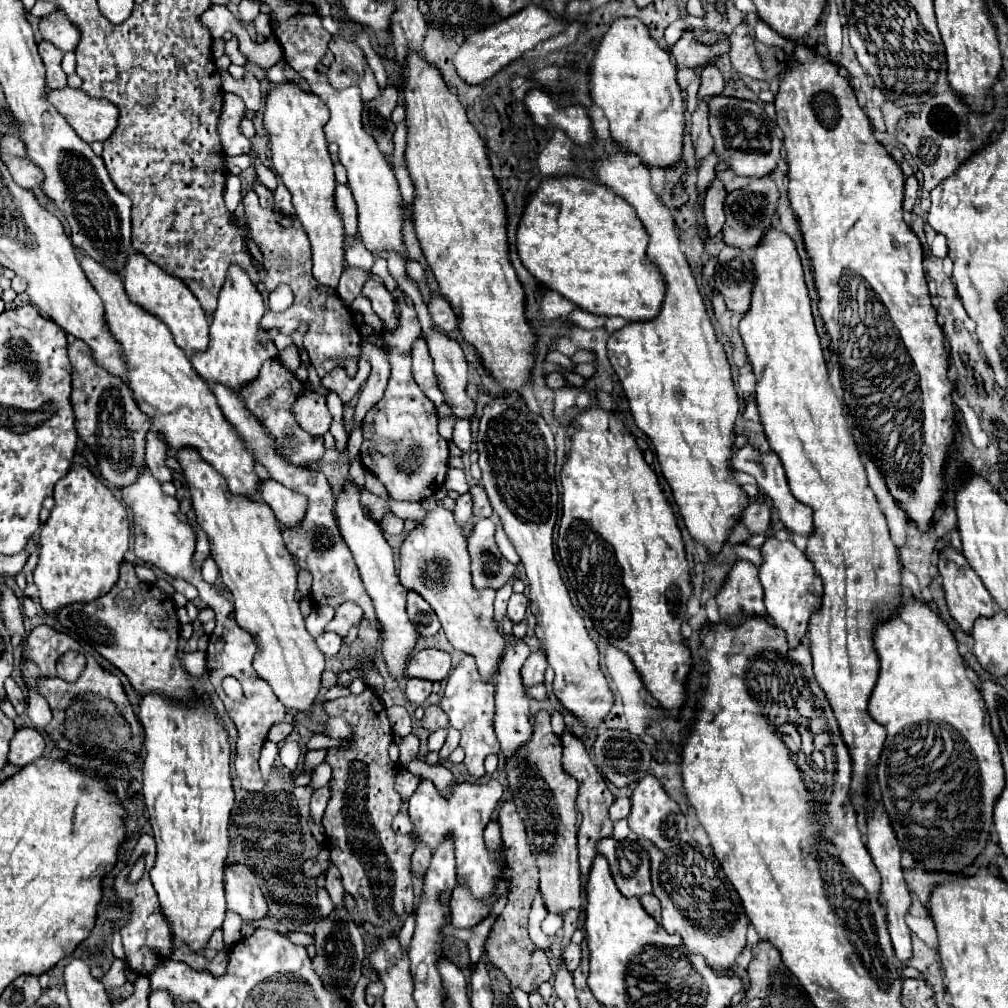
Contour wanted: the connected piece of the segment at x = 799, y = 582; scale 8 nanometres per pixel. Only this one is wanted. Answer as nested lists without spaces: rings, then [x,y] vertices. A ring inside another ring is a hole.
[[[767,538],[761,550],[765,562],[759,568],[759,578],[765,590],[767,614],[771,622],[787,634],[789,646],[797,648],[809,632],[809,622],[813,612],[821,608],[821,596],[823,596],[821,578],[813,570],[813,562],[807,560],[805,552],[801,552],[791,540],[781,542],[777,538]]]

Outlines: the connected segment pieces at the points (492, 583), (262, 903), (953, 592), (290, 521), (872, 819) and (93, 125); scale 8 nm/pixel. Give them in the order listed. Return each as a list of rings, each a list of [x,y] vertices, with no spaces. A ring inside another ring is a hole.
[[[491,518],[477,520],[473,532],[469,534],[469,554],[475,588],[495,588],[499,590],[511,574],[515,574],[515,564],[507,562],[495,544],[495,526]]]
[[[227,866],[225,870],[225,896],[227,908],[237,912],[245,922],[261,920],[267,916],[267,900],[247,866]]]
[[[951,546],[947,550],[943,550],[943,554],[939,556],[939,574],[943,578],[943,590],[945,590],[949,612],[963,632],[971,634],[977,618],[991,618],[993,614],[997,614],[999,608],[997,608],[997,604],[993,604],[989,590],[981,584],[979,576],[973,572],[973,568],[969,568],[969,562],[965,560],[965,556],[955,552]]]
[[[265,480],[261,482],[261,500],[275,512],[277,520],[285,528],[297,528],[307,510],[307,496],[301,496],[299,492],[289,492],[285,490],[283,484],[275,480]]]
[[[869,804],[869,814],[867,814],[867,850],[871,854],[871,860],[873,860],[873,864],[877,868],[877,872],[881,874],[881,900],[883,900],[883,906],[887,910],[887,922],[889,922],[889,932],[891,932],[895,956],[899,958],[899,962],[907,962],[913,956],[911,930],[905,924],[905,916],[907,916],[907,912],[911,908],[911,892],[909,892],[909,886],[905,884],[905,878],[903,878],[901,848],[897,844],[897,838],[893,834],[893,828],[891,828],[891,824],[887,820],[887,814],[881,808],[881,804]]]
[[[81,88],[51,90],[49,102],[53,102],[85,142],[105,142],[117,128],[117,106],[109,100],[91,98]]]

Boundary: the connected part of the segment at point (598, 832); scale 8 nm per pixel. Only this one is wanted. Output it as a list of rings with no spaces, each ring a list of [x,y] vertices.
[[[569,732],[563,734],[563,766],[565,772],[569,772],[571,776],[575,776],[575,780],[579,782],[579,796],[577,796],[577,808],[583,814],[583,822],[577,830],[577,838],[579,838],[579,868],[581,868],[581,886],[585,888],[587,878],[589,878],[589,870],[591,864],[595,860],[597,852],[597,842],[601,838],[609,838],[613,832],[613,822],[609,818],[609,804],[613,804],[613,794],[609,792],[603,776],[599,774],[599,770],[595,768],[595,764],[591,762],[585,746],[581,744],[581,740],[577,740],[575,736],[571,736]]]

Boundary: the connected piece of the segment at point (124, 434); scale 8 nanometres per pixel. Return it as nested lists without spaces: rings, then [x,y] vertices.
[[[85,342],[69,344],[69,360],[73,364],[73,410],[75,430],[79,438],[93,450],[101,476],[115,488],[133,484],[145,468],[145,436],[151,430],[151,418],[139,410],[131,390],[117,376],[99,368]]]

